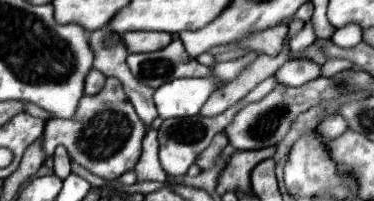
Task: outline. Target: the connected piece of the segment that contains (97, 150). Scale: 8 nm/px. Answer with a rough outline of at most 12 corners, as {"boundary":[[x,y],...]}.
{"boundary":[[118,78],[46,122],[44,150],[104,180],[136,166],[148,128]]}

